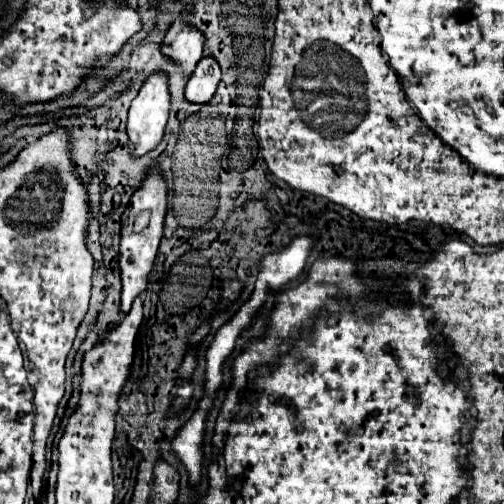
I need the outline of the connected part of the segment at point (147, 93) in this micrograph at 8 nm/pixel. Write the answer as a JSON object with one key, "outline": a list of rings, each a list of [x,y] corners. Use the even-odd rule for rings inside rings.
{"outline":[[[152,72],[142,84],[138,96],[132,100],[128,112],[128,136],[134,146],[134,154],[142,156],[156,148],[162,140],[170,114],[168,76],[164,72]]]}

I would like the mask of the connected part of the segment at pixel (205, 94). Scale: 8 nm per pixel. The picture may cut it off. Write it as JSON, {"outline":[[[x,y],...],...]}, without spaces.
{"outline":[[[202,56],[186,82],[186,98],[190,102],[208,102],[220,82],[220,66],[212,56]]]}

